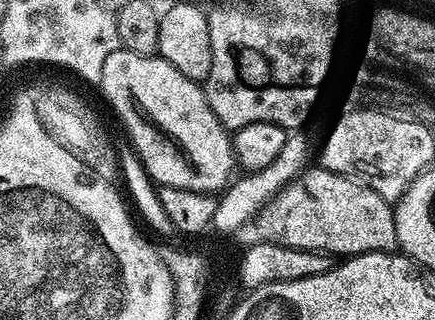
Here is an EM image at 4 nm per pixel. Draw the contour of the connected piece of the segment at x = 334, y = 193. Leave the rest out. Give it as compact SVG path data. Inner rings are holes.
M306 169L266 204L259 215L260 237L280 246L319 250L334 256L396 251L397 215L390 199L379 196L379 192L348 173L316 169Z

